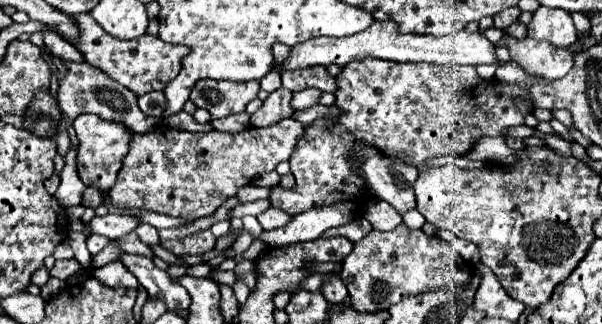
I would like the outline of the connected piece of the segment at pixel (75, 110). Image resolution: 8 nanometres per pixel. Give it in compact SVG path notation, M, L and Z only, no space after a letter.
M64 61L64 65L66 65L66 73L60 79L58 93L56 93L60 109L64 113L64 119L58 125L58 137L56 137L60 155L66 155L66 149L70 147L68 127L82 113L96 113L102 119L120 119L122 123L128 123L128 127L132 127L134 133L146 133L156 125L160 125L158 117L146 117L144 113L140 113L140 107L136 103L138 97L132 95L132 91L128 91L126 87L122 87L120 83L104 75L104 71L100 71L98 67L92 67L88 63L72 63L72 61Z

